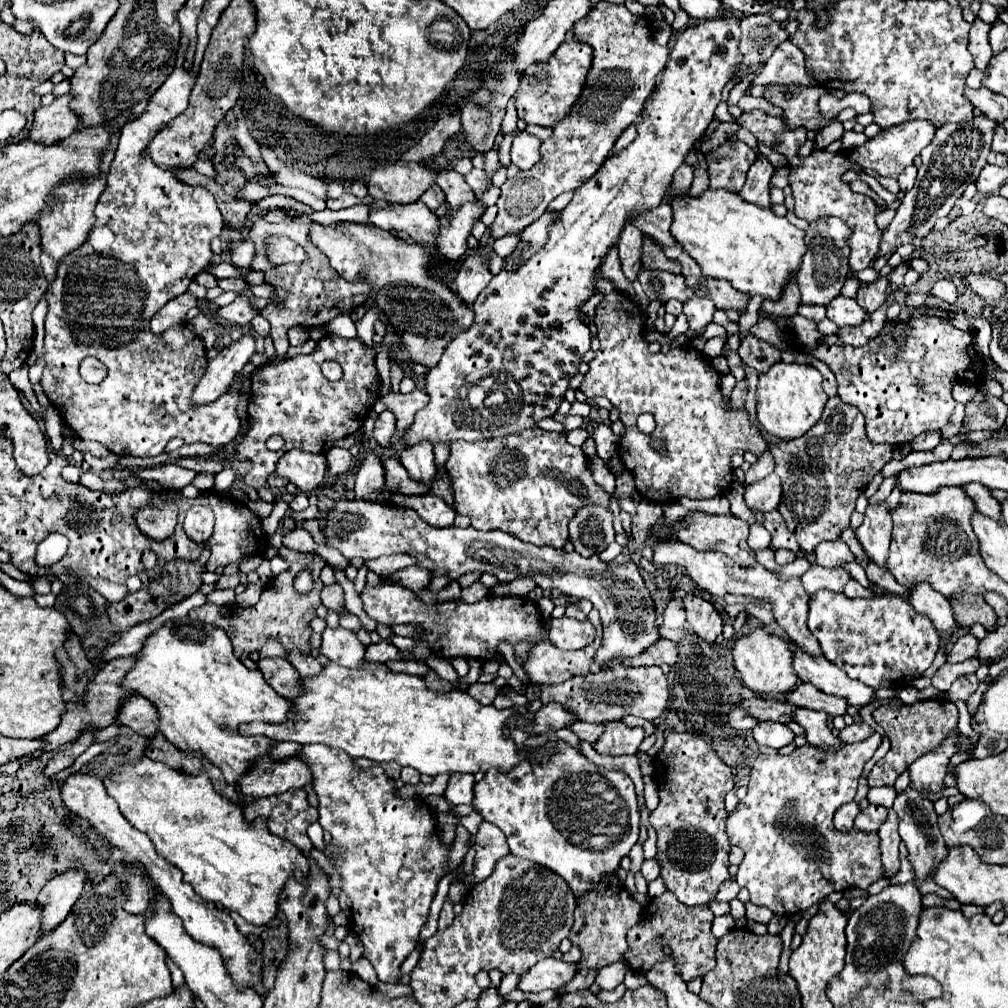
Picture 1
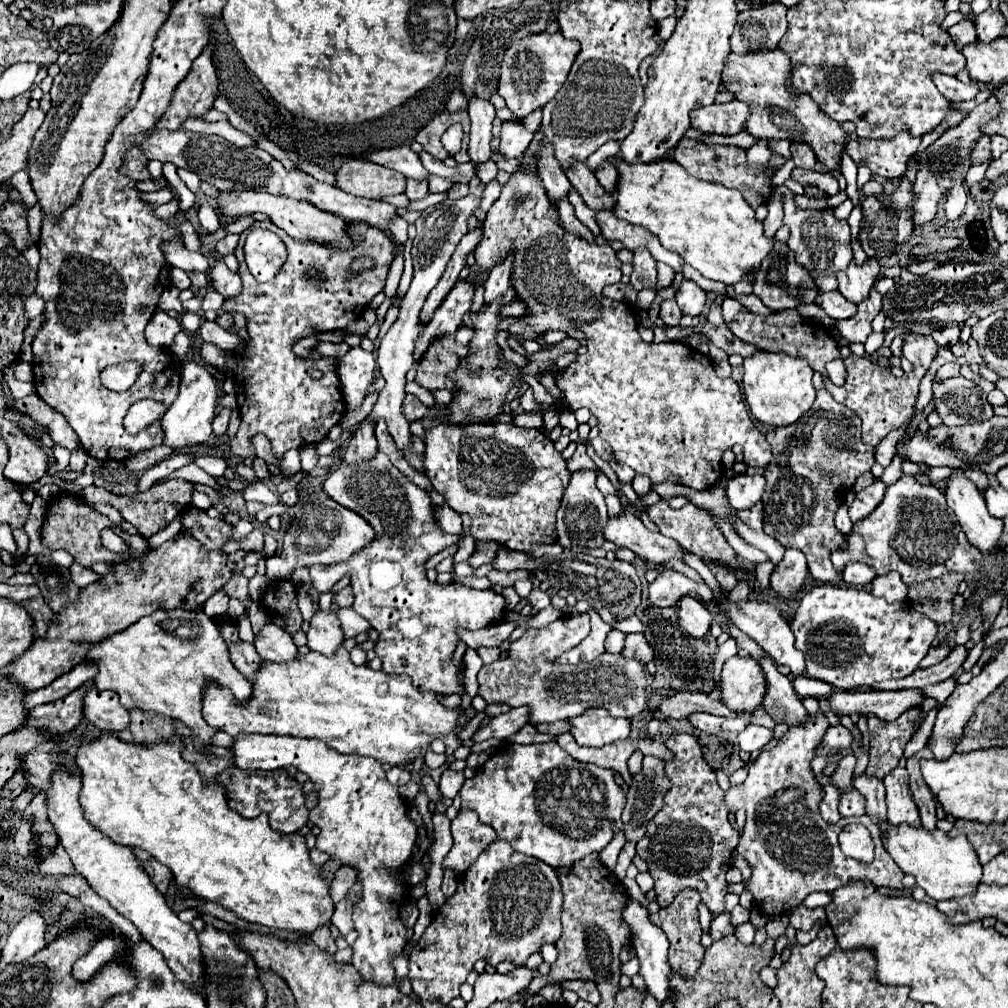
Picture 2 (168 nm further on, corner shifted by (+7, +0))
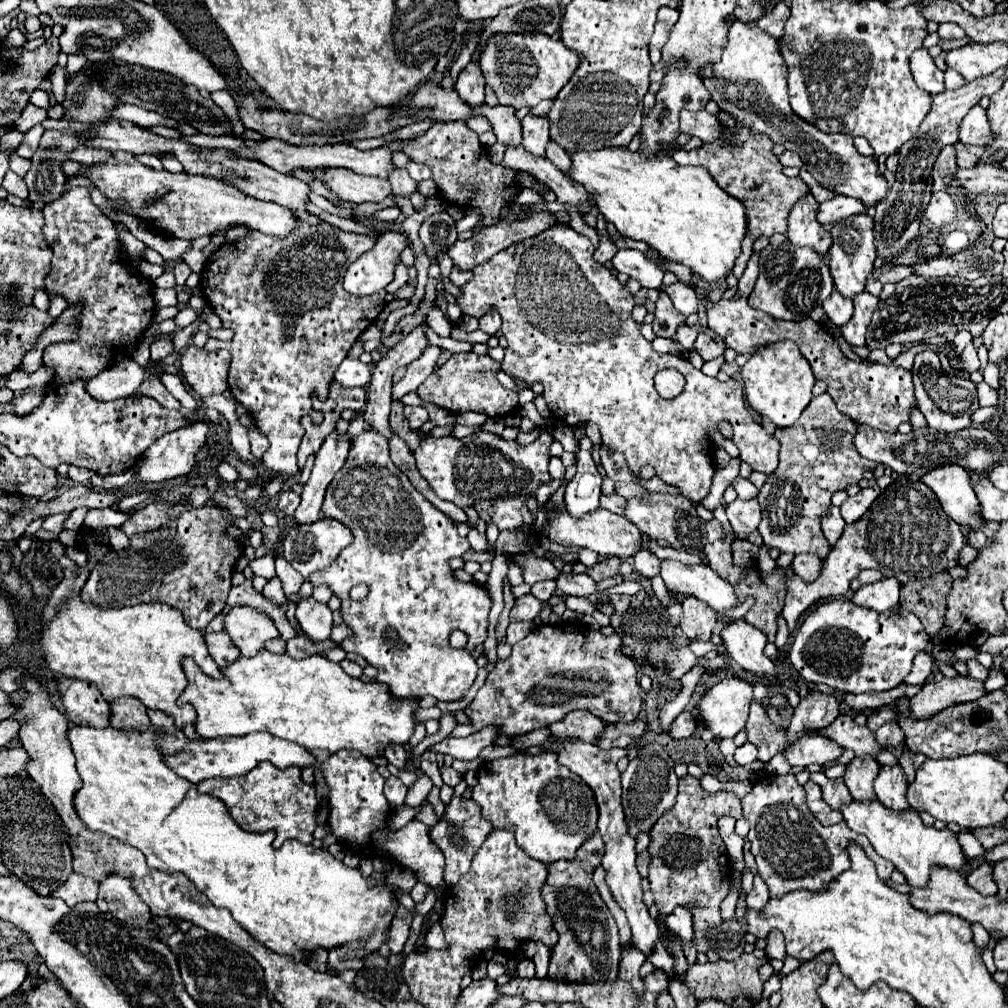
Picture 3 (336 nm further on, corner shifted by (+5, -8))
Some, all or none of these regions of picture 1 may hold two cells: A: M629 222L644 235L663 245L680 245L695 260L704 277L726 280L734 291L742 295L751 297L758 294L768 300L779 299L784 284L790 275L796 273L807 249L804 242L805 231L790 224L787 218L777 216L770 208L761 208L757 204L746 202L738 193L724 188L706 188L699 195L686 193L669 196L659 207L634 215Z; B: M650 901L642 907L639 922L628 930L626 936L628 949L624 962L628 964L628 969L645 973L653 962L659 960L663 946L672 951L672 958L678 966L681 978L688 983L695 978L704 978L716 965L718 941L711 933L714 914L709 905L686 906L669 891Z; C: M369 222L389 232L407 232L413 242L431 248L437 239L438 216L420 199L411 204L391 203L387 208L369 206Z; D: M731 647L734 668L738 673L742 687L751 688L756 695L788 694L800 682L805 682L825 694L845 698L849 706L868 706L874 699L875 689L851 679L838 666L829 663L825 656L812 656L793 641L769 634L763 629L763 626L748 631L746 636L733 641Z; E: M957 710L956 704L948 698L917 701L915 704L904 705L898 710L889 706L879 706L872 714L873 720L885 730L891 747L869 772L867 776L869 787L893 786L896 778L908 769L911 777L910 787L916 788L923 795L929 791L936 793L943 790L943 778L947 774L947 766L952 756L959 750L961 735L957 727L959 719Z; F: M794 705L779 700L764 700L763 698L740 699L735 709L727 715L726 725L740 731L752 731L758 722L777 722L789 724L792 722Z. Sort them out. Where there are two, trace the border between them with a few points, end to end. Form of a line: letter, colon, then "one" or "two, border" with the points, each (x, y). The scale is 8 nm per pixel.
A: two, border (668, 200), (667, 203), (671, 208), (669, 231), (678, 244)
B: one
C: one
D: two, border (790, 641), (792, 667), (800, 681)
E: two, border (957, 733), (948, 733), (934, 747), (921, 755), (908, 769)
F: two, border (735, 708), (747, 711), (758, 721)

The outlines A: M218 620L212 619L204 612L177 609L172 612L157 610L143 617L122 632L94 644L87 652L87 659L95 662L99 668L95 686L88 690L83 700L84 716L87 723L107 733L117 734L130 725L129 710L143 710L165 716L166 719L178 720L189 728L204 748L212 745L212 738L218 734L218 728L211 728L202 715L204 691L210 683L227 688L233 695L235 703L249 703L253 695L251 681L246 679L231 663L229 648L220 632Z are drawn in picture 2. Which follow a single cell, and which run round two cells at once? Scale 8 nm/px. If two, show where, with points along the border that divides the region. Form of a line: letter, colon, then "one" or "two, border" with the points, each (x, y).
A: two, border (95, 686), (100, 689), (112, 690), (118, 696), (118, 700), (128, 710)

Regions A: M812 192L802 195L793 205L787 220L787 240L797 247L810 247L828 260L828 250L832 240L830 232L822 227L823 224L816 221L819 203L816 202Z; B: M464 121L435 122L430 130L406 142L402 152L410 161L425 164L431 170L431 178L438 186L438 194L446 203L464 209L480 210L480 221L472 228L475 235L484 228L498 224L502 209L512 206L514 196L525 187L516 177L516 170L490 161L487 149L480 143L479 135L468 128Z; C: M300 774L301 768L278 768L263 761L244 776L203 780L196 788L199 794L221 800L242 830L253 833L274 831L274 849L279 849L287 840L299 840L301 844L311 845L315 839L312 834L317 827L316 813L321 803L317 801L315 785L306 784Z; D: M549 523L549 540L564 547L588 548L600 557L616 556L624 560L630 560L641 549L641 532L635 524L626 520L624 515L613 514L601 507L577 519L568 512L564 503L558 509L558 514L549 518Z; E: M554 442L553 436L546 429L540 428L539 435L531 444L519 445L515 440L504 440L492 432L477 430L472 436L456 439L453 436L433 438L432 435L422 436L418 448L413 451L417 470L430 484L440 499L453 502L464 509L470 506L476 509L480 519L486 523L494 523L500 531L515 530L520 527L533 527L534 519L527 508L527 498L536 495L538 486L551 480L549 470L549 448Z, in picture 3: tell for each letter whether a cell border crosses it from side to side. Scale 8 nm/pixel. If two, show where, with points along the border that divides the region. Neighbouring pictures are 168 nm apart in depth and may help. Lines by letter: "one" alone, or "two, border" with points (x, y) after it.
A: one
B: one
C: one
D: one
E: one

